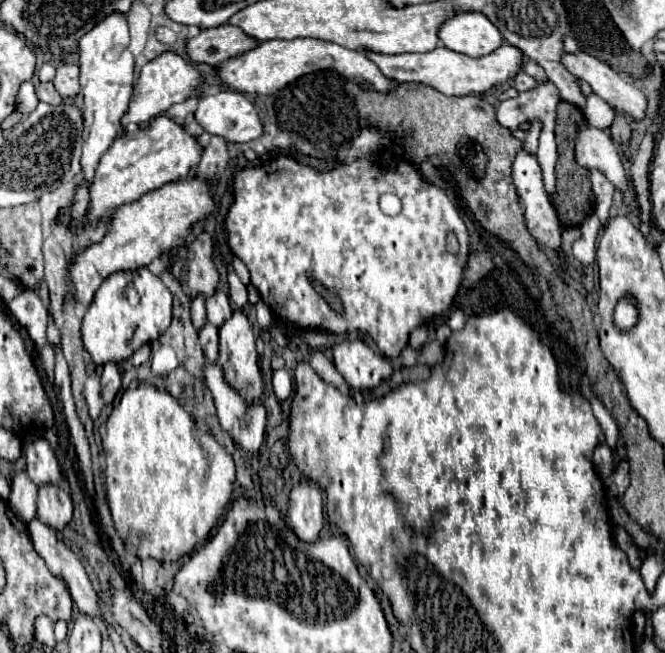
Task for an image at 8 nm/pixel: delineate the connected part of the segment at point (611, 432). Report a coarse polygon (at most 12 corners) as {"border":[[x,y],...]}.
{"border":[[599,399],[589,400],[604,432],[607,445],[615,450],[619,431]]}

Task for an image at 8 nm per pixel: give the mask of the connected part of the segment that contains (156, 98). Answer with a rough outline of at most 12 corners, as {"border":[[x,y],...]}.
{"border":[[174,52],[142,68],[128,112],[144,124],[194,96],[200,74]]}

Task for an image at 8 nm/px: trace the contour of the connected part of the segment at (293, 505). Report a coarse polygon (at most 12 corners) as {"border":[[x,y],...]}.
{"border":[[304,482],[292,488],[288,522],[314,542],[324,526],[322,492]]}

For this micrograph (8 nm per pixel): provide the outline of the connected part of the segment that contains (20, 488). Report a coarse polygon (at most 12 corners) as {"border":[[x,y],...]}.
{"border":[[12,478],[8,504],[26,524],[36,516],[38,486]]}

